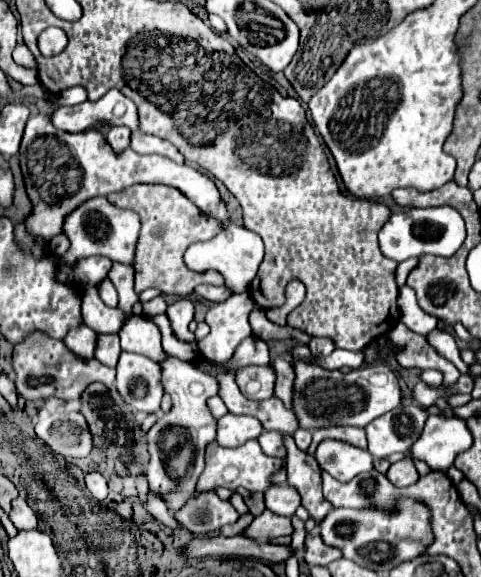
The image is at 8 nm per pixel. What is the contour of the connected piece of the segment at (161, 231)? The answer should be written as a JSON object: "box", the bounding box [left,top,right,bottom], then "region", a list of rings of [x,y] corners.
{"box":[106,185,222,297],"region":[[[132,185],[124,191],[112,193],[106,197],[110,203],[118,207],[134,209],[140,215],[142,231],[138,237],[134,258],[134,287],[136,293],[144,289],[158,289],[162,295],[176,295],[176,297],[188,297],[196,285],[222,285],[222,275],[217,271],[202,271],[196,273],[186,267],[182,255],[188,249],[188,245],[196,241],[210,241],[222,231],[222,223],[214,217],[208,217],[192,205],[178,189],[166,187],[166,185]]]}

